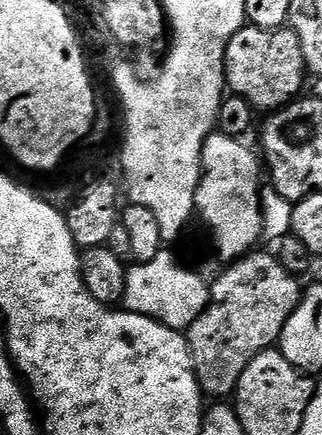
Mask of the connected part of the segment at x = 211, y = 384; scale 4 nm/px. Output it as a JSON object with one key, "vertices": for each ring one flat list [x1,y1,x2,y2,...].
{"vertices":[[254,250,237,262,231,263,225,267,228,269,216,281,214,279,211,281,210,299,206,310,186,329,188,349,192,351,196,377,200,383,201,393,205,397,228,398,235,393,246,366,250,366,250,362,254,362,258,354,269,351,279,341,290,314,294,314,300,301,301,281,291,276,272,252,260,251]]}

